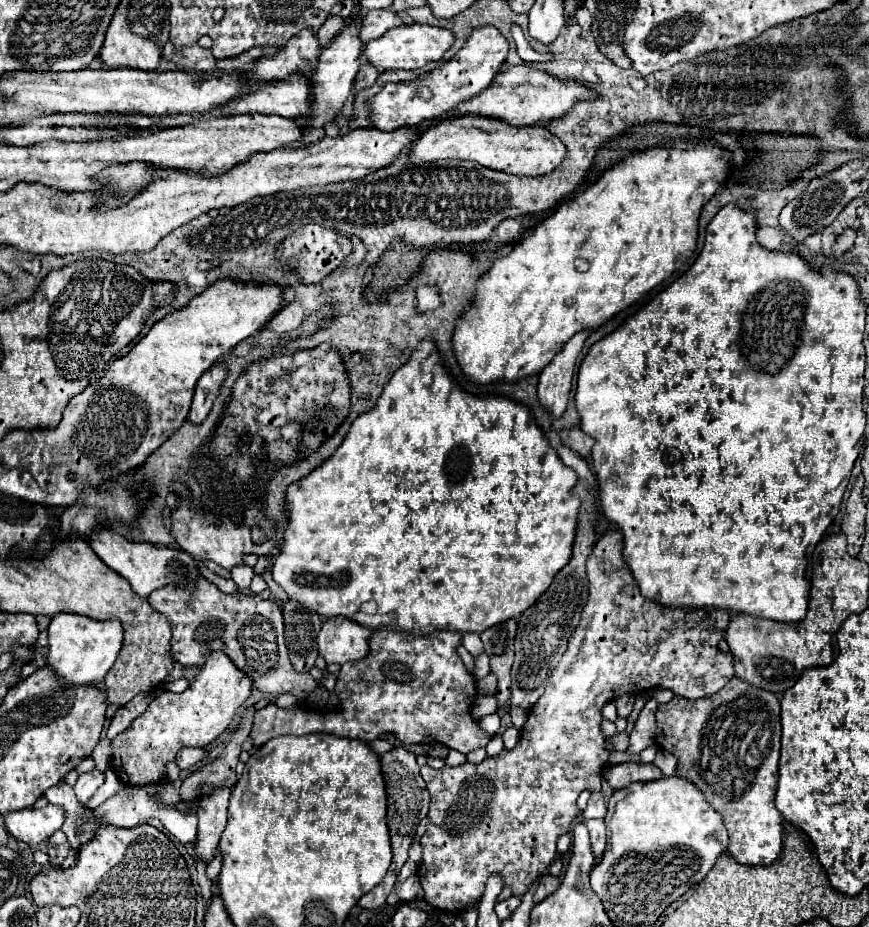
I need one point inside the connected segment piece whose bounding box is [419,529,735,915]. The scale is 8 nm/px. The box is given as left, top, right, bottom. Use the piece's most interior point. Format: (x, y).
(504, 816)

